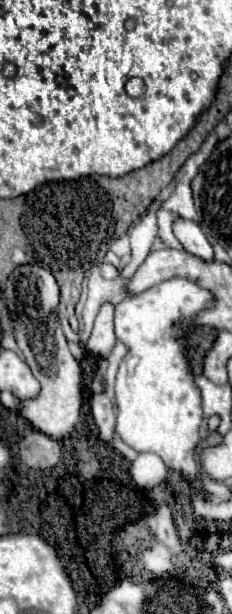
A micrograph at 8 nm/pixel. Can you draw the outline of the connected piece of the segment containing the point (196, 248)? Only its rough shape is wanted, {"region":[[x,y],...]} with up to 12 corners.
{"region":[[177,219],[173,233],[187,253],[213,261],[213,247],[197,223]]}

